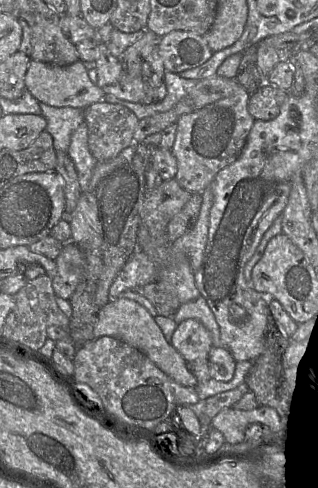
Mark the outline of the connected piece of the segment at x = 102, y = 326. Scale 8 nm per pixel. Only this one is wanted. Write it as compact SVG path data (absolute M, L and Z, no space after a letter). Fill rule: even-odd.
M117 298L109 301L98 313L93 329L94 339L109 336L118 339L145 354L160 370L180 385L196 387L198 380L188 370L187 361L169 344L155 319L149 312L134 301Z

